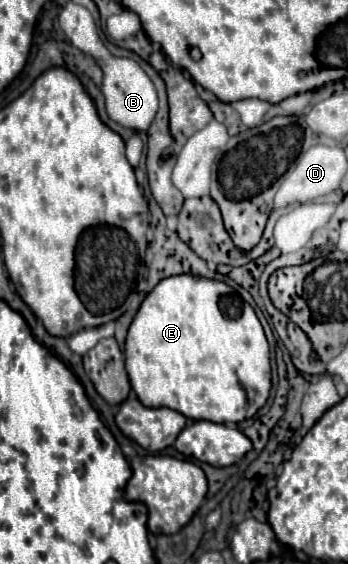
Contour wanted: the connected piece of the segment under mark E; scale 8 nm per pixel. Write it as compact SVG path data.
M185 274L171 276L169 280L161 280L161 284L157 284L147 294L147 298L143 300L137 316L133 318L133 322L129 326L127 342L125 342L125 368L127 368L127 374L129 374L129 382L131 382L133 392L137 394L137 398L145 406L149 406L149 408L167 406L167 408L173 408L173 410L181 412L185 418L191 418L191 420L209 420L209 422L217 422L217 424L229 424L229 422L237 424L237 422L243 422L247 416L251 418L267 402L269 390L271 390L271 364L269 364L269 344L267 344L265 332L263 332L263 326L261 326L255 310L247 302L243 302L243 308L231 308L233 312L227 312L227 308L223 310L221 308L221 298L225 298L229 294L233 294L233 288L229 288L223 282L185 276Z

